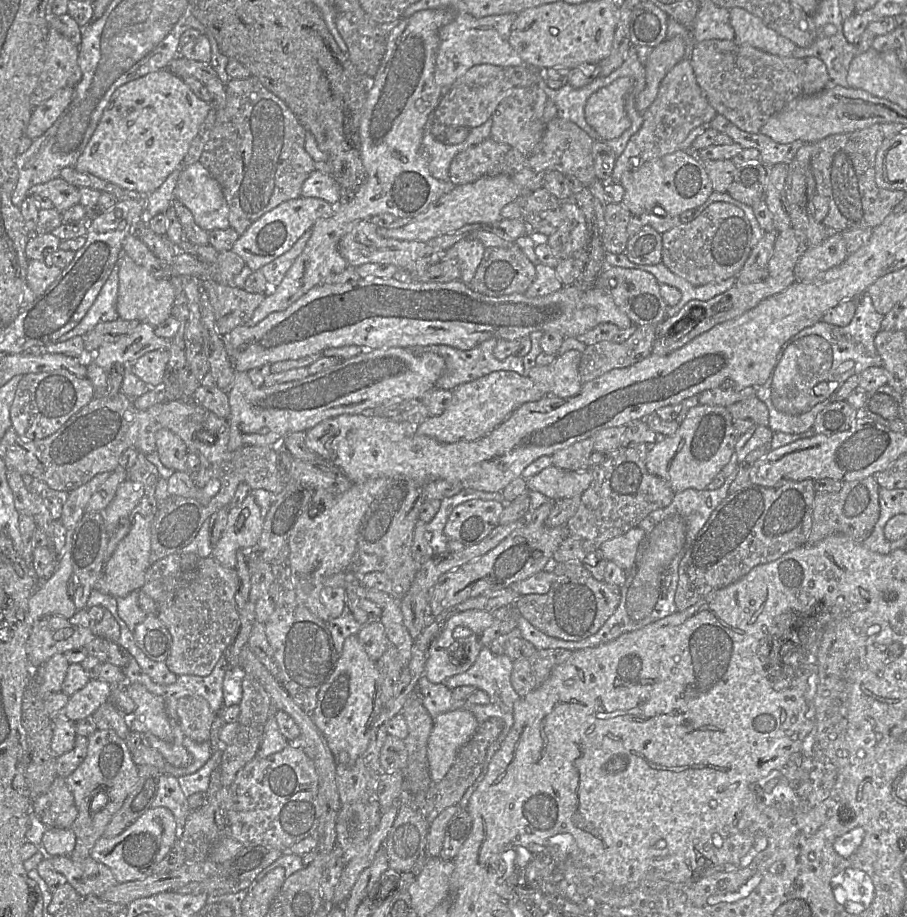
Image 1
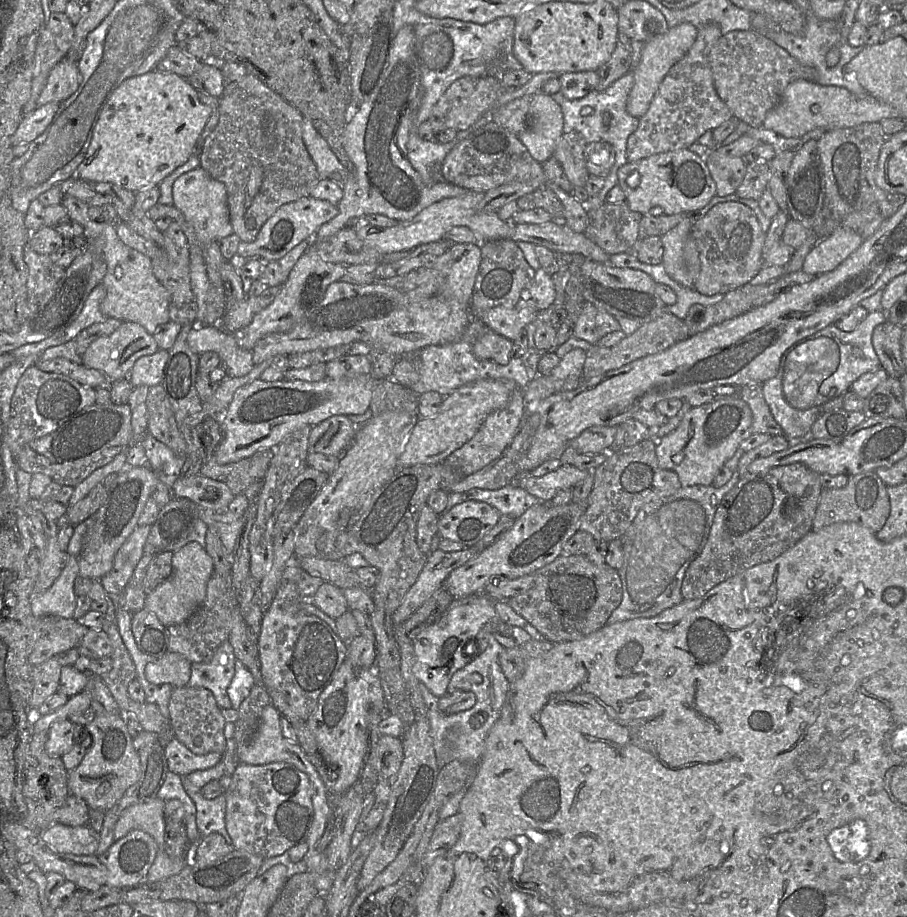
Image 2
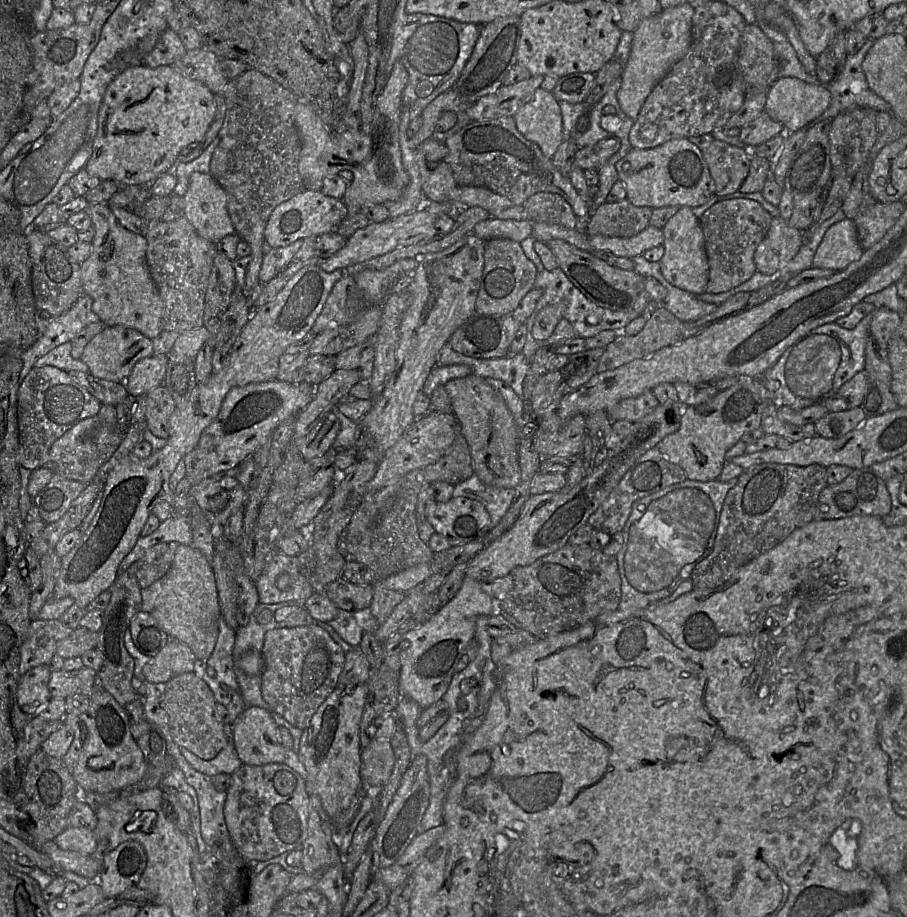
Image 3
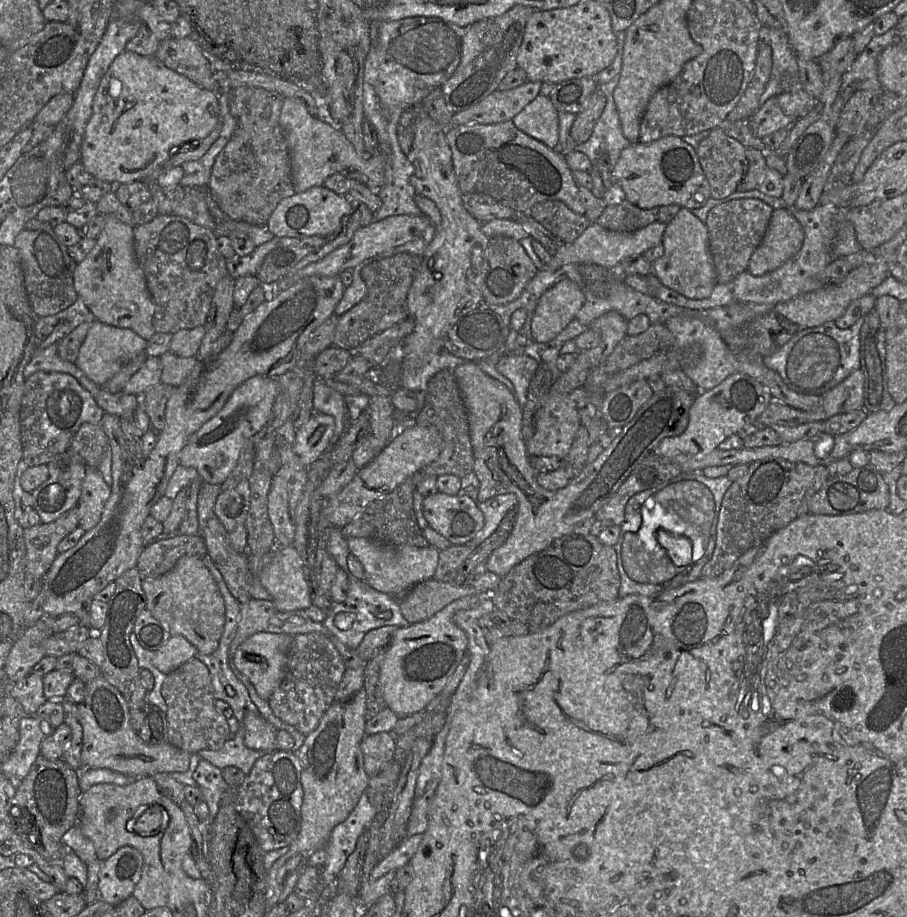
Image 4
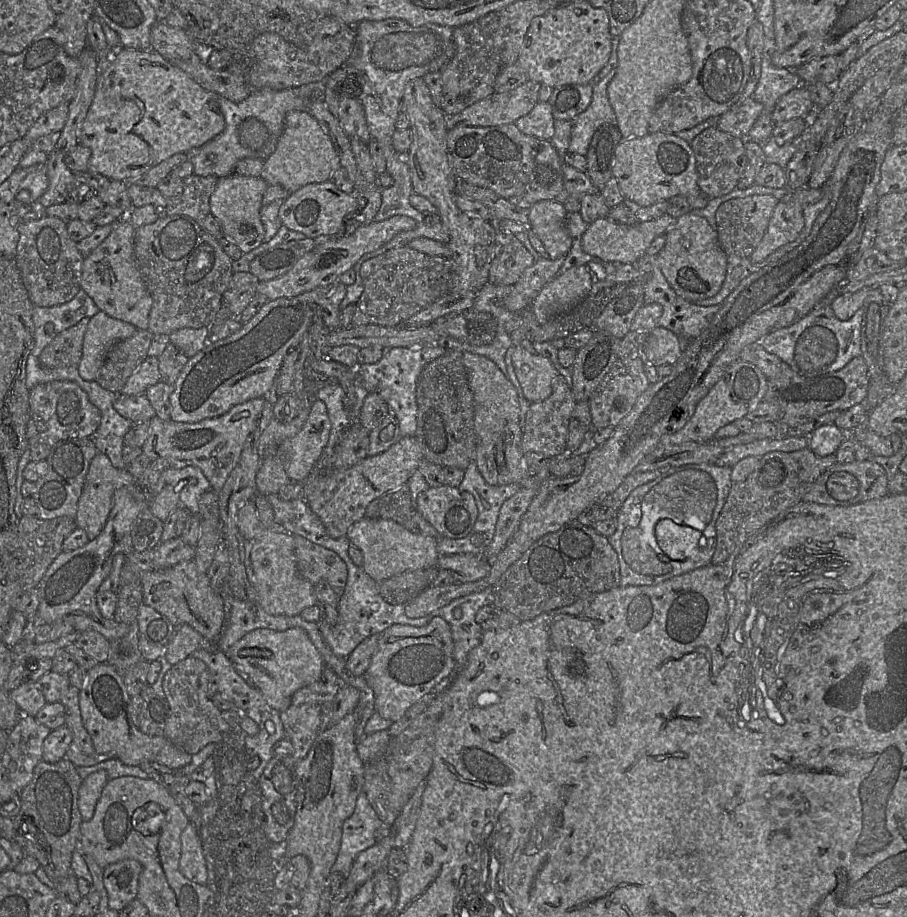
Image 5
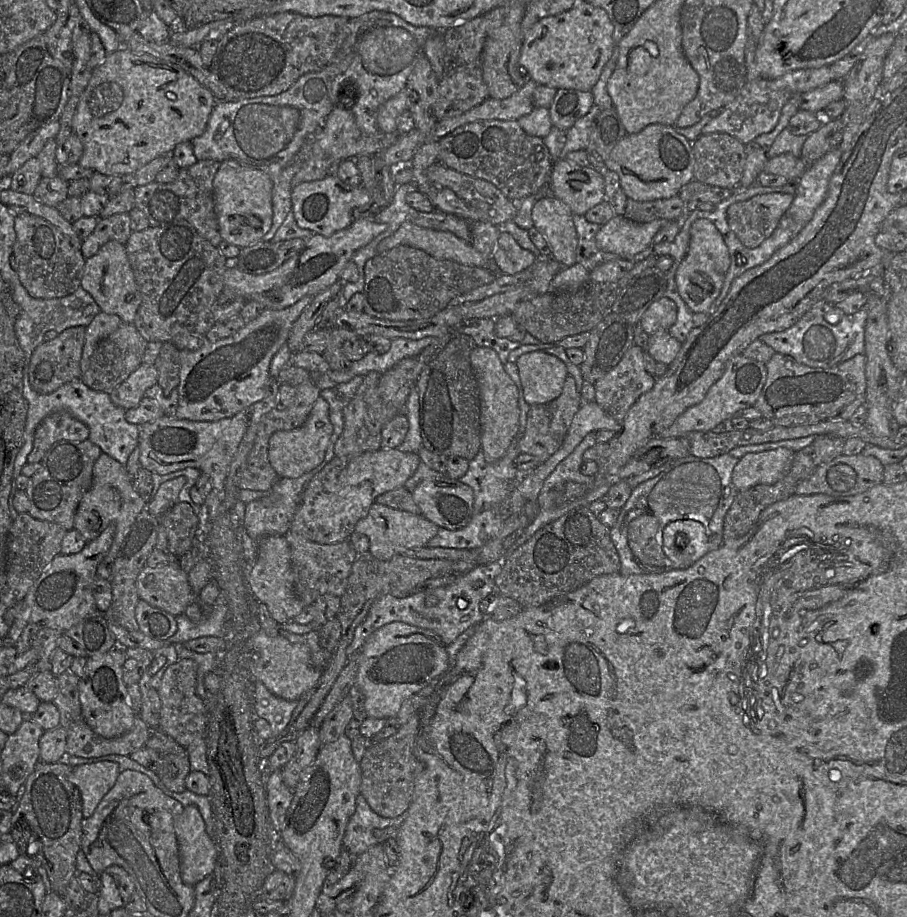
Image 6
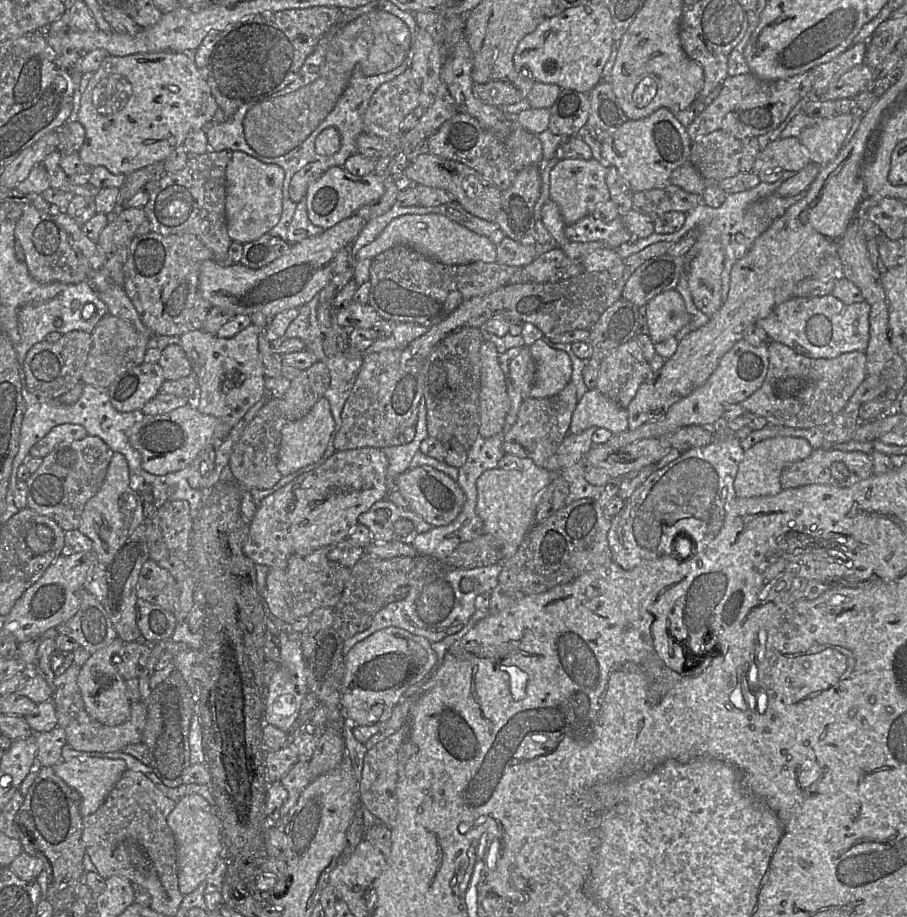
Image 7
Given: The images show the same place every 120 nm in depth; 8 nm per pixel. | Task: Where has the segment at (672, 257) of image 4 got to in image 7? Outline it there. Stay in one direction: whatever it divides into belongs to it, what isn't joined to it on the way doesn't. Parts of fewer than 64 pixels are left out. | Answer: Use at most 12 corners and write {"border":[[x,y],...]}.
{"border":[[709,241],[688,265],[696,307],[712,317],[722,306],[724,253]]}

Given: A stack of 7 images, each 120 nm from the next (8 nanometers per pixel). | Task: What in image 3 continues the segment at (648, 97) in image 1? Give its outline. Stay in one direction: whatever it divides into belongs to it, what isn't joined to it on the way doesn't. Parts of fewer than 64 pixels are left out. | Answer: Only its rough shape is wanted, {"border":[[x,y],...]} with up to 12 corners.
{"border":[[663,9],[633,31],[616,95],[636,120],[686,55],[694,10]]}

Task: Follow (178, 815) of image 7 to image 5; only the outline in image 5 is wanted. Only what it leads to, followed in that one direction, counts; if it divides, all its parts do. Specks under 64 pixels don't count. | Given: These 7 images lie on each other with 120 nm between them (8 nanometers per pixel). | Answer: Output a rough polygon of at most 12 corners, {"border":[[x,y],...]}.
{"border":[[189,823],[181,834],[180,872],[207,883],[200,834]]}

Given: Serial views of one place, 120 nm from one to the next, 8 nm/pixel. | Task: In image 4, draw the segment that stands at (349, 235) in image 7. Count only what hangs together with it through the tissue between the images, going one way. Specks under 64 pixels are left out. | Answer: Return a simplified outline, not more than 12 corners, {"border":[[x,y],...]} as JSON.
{"border":[[396,215],[358,229],[347,244],[285,275],[284,290],[330,277],[434,233],[424,215]]}

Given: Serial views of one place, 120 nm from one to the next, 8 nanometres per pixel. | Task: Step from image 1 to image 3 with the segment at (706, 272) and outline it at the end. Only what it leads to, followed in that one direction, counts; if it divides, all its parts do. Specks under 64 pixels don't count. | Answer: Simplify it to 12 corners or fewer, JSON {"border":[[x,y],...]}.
{"border":[[734,198],[699,218],[709,265],[705,292],[757,271],[771,214]]}

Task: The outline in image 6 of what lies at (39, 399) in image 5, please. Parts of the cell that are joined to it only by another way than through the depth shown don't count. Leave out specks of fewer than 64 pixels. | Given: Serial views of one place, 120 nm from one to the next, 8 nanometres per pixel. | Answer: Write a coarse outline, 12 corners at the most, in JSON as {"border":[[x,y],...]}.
{"border":[[67,411],[37,426],[27,461],[42,461],[60,440],[83,441],[89,428]]}

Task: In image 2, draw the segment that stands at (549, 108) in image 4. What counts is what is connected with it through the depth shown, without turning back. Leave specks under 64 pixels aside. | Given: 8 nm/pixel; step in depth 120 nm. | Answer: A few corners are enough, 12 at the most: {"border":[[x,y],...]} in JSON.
{"border":[[536,93],[529,127],[518,135],[530,155],[547,161],[563,134],[561,107]]}

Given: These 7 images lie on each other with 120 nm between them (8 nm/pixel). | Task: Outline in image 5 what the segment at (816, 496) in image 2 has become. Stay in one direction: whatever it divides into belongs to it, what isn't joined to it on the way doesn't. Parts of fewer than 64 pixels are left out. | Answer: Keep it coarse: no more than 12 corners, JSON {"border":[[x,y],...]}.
{"border":[[809,448],[763,455],[732,485],[711,564],[726,561],[836,463]]}

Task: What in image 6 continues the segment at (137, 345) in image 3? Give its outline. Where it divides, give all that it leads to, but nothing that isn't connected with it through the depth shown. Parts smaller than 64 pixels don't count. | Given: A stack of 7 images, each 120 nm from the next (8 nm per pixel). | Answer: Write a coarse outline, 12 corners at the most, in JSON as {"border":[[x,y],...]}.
{"border":[[100,311],[86,327],[81,358],[87,371],[98,343],[122,322],[118,315]]}

